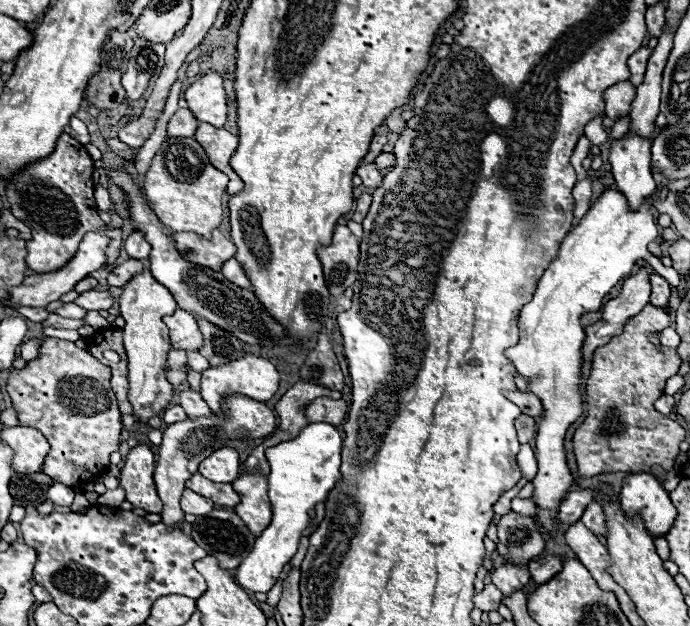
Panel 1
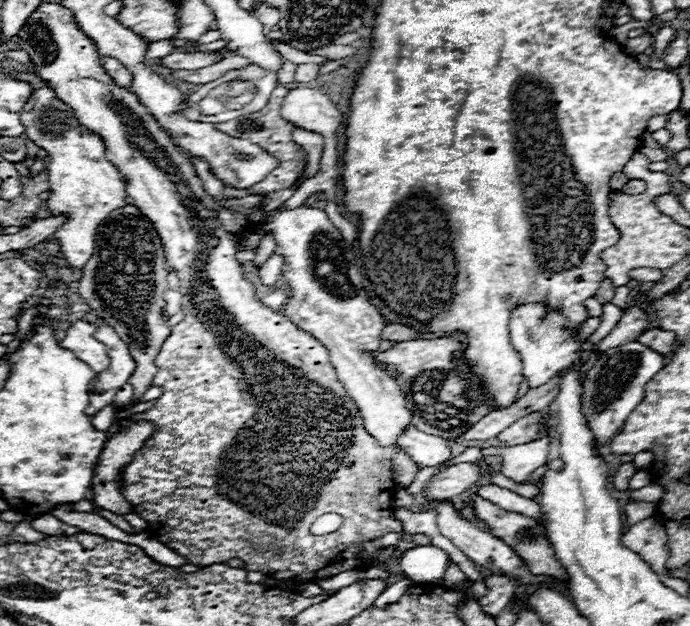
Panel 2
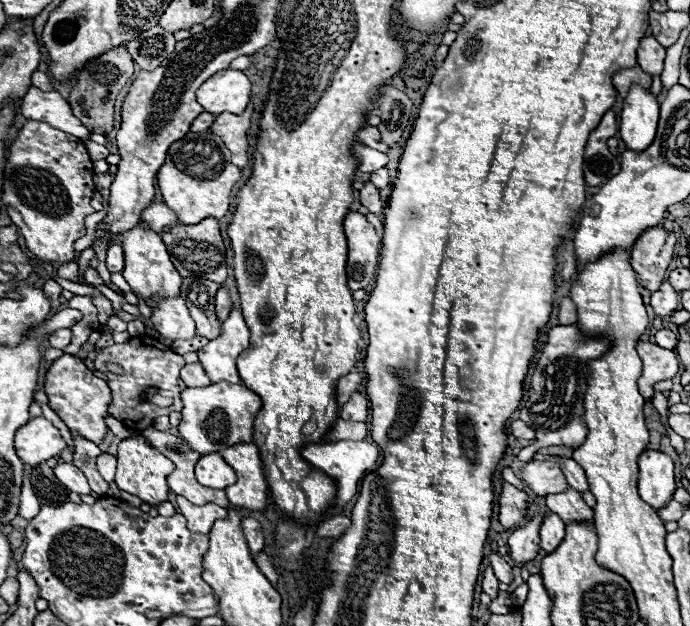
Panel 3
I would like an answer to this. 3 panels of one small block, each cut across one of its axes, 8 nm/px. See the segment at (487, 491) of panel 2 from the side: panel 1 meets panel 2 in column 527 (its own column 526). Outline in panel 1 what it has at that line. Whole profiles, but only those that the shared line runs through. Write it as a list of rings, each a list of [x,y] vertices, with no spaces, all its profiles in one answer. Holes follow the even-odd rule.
[[[514,498],[512,500],[512,510],[516,514],[524,514],[524,516],[534,516],[536,514],[536,504],[530,498]]]

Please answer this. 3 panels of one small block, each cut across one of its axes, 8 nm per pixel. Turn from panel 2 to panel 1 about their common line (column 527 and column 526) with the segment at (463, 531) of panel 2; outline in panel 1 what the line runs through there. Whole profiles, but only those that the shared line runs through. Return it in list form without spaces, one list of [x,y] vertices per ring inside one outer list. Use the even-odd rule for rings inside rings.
[[[502,564],[492,572],[492,584],[496,584],[504,596],[510,596],[512,590],[520,590],[530,582],[528,568],[516,564]]]

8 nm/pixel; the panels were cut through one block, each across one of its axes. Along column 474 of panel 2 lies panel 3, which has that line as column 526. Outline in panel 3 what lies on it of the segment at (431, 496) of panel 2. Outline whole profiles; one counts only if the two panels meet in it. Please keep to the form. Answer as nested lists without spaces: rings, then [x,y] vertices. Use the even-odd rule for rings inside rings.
[[[532,460],[532,462],[528,462],[522,468],[522,480],[538,496],[558,494],[558,492],[568,490],[566,476],[564,476],[560,464],[556,464],[554,460]]]

